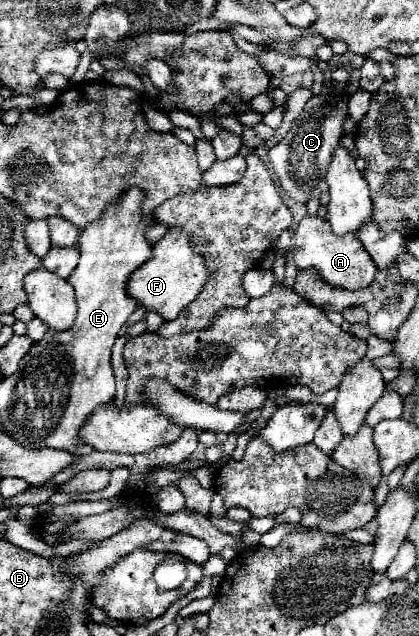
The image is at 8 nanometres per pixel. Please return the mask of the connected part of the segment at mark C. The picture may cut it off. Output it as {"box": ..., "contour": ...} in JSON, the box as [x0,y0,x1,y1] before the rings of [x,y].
{"box":[268,52,361,204],"contour":[[[350,52],[350,76],[344,82],[344,88],[342,88],[344,92],[338,92],[338,56],[332,56],[328,60],[328,68],[324,70],[324,90],[320,92],[320,96],[312,96],[306,102],[304,112],[294,120],[286,138],[268,150],[270,166],[280,180],[280,186],[284,188],[284,192],[290,198],[294,198],[300,204],[304,204],[312,196],[320,196],[324,190],[328,190],[324,174],[328,170],[334,146],[338,146],[338,142],[344,134],[342,132],[342,120],[348,114],[346,110],[348,110],[350,94],[356,92],[358,87],[360,88],[358,79],[360,81],[361,69],[358,70],[354,64],[354,60],[358,60],[358,58],[360,56],[354,56]]]}

